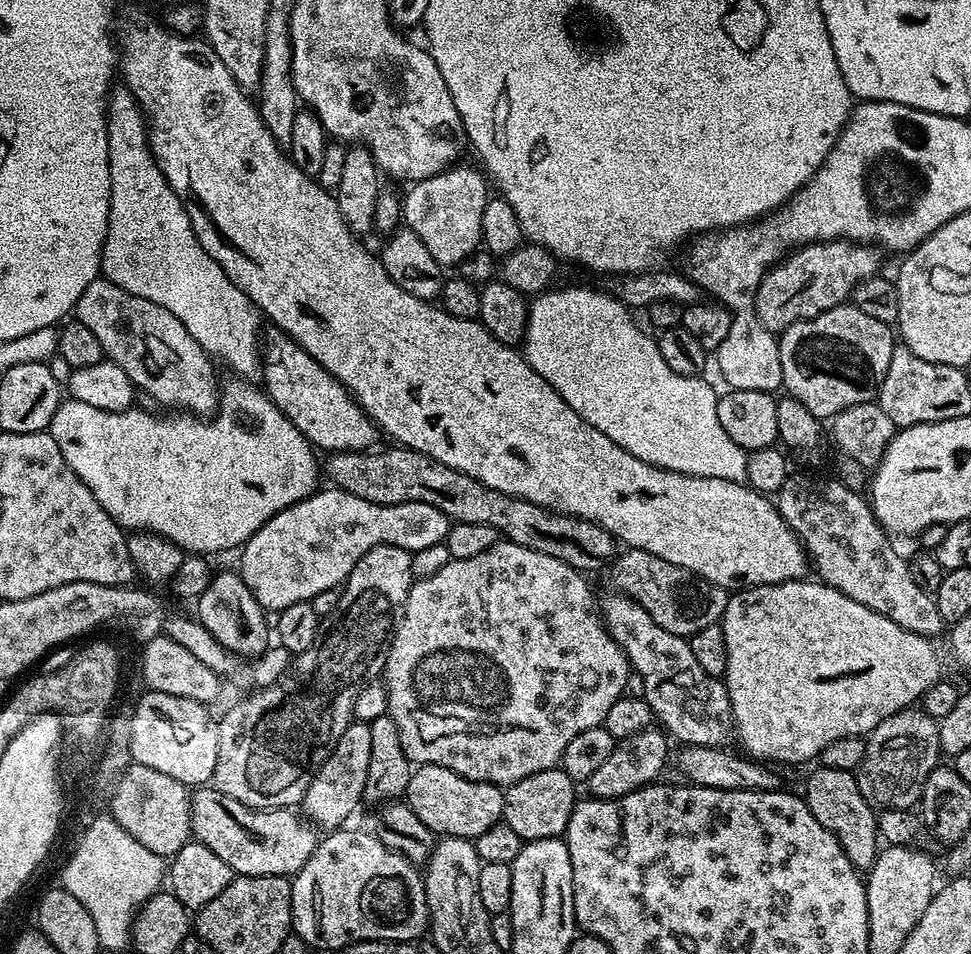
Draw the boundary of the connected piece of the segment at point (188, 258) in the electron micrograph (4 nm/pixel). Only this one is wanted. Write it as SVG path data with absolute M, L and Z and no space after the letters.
M120 86L111 93L108 101L108 153L110 154L110 214L108 229L104 239L104 249L100 251L100 271L103 279L122 286L126 294L138 294L149 302L158 302L204 347L209 357L221 360L233 368L240 378L259 377L262 372L262 335L260 336L261 313L250 302L230 278L202 250L198 238L192 229L192 220L186 214L184 204L174 194L170 182L162 174L158 162L148 149L148 126L144 111L140 108L132 93Z

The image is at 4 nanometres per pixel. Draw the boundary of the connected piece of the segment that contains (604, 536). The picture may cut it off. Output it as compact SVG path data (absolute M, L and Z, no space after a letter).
M388 446L392 448L373 447L362 452L333 452L328 459L328 476L335 487L343 492L354 494L358 498L366 498L366 502L375 504L401 504L402 502L427 502L442 514L448 516L449 521L461 524L462 522L483 522L486 526L494 526L501 537L510 540L518 546L526 546L538 550L542 554L550 554L550 558L558 558L566 562L571 568L589 570L599 564L607 565L616 559L618 555L618 541L611 536L601 524L595 524L589 520L583 520L577 516L567 516L561 512L552 512L548 508L538 506L529 500L514 498L502 494L498 490L490 490L482 482L470 478L465 472L454 470L442 462L438 462L433 456L427 456L416 452L412 448L403 446Z

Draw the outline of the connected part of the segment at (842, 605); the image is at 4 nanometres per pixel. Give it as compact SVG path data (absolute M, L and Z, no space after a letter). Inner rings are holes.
M816 578L787 580L781 584L763 584L757 588L733 591L729 595L728 605L724 611L722 627L726 634L726 670L722 679L732 707L734 736L737 741L740 739L740 744L744 747L741 748L743 755L757 762L771 762L776 765L815 761L820 752L826 750L826 746L830 746L830 742L838 742L838 738L851 736L867 737L868 733L874 730L874 726L878 726L878 722L913 707L942 678L940 656L929 637L919 636L910 630L902 630L898 622L890 622L890 618L862 606L862 602L854 602L854 598L846 598L846 594Z

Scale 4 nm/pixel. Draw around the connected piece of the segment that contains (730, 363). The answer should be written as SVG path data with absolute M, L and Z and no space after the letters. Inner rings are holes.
M730 302L726 307L730 315L727 336L714 353L720 374L728 384L726 386L729 389L775 393L786 380L786 364L777 335L762 324L755 307L751 307L747 313L736 308L735 302Z

